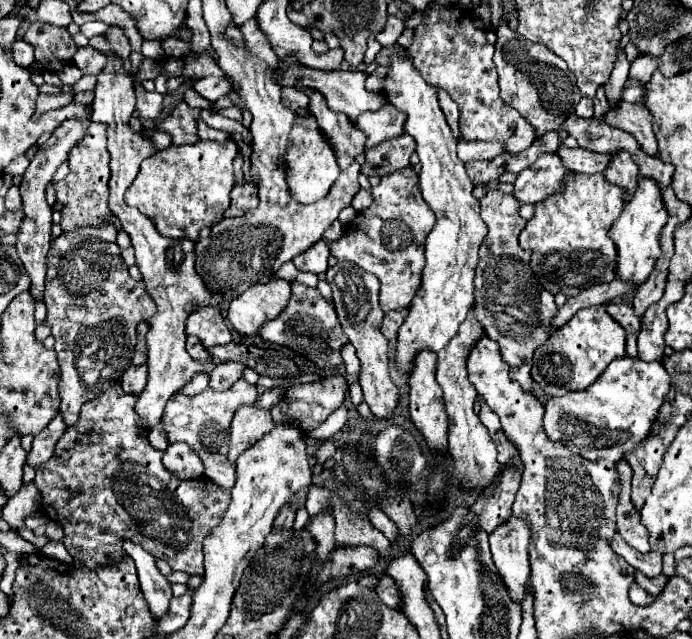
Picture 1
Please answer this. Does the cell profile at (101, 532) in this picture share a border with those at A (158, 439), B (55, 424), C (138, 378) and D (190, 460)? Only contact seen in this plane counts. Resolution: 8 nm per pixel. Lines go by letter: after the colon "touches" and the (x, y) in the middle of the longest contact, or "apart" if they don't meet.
A: touches (151, 443)
B: touches (47, 460)
C: touches (125, 392)
D: touches (175, 475)

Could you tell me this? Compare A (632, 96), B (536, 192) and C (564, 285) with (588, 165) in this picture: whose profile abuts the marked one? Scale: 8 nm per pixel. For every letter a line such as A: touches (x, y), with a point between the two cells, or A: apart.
A: apart
B: touches (564, 162)
C: touches (587, 174)

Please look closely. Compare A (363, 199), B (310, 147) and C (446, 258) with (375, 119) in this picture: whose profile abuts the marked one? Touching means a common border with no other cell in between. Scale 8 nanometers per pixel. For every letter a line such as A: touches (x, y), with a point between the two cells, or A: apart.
A: apart
B: apart
C: touches (400, 111)

